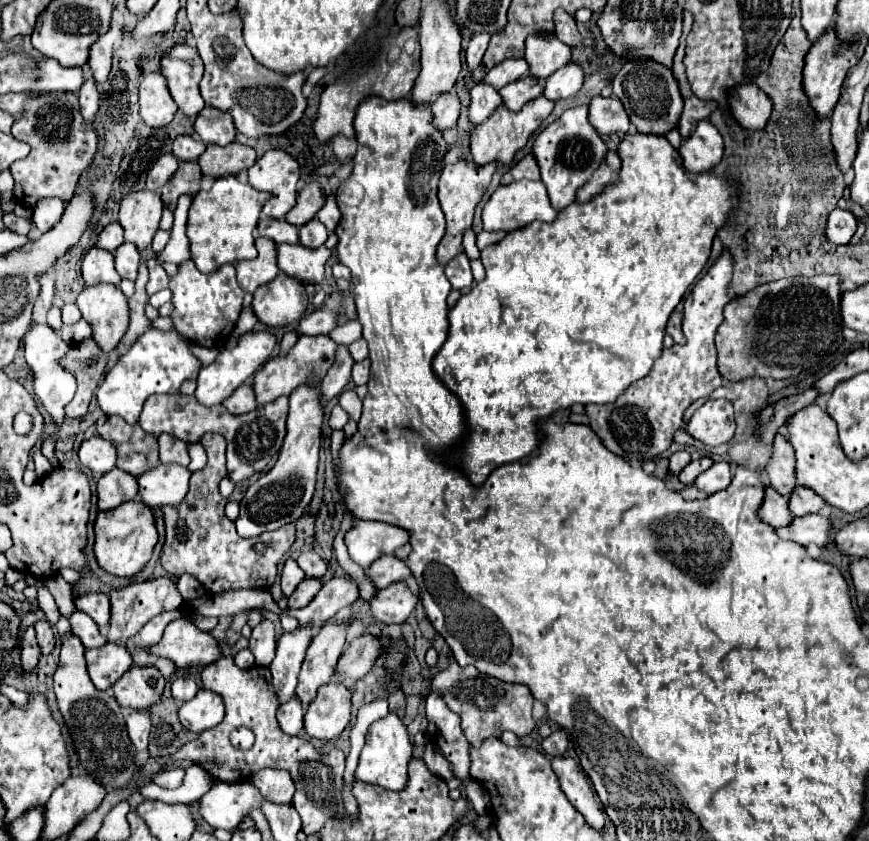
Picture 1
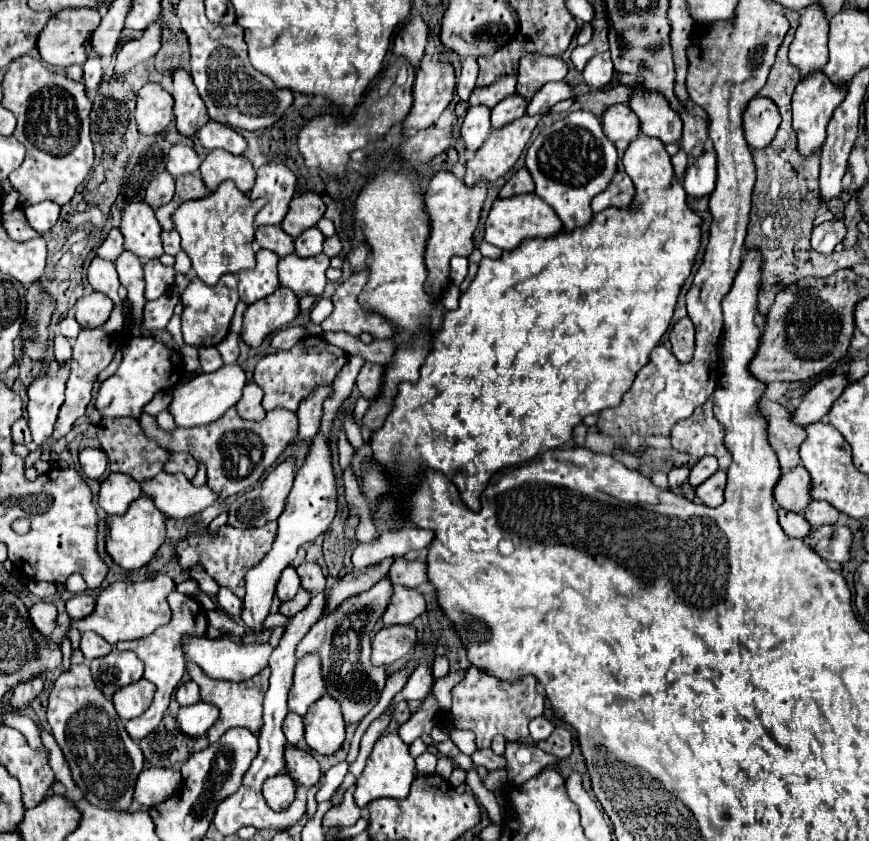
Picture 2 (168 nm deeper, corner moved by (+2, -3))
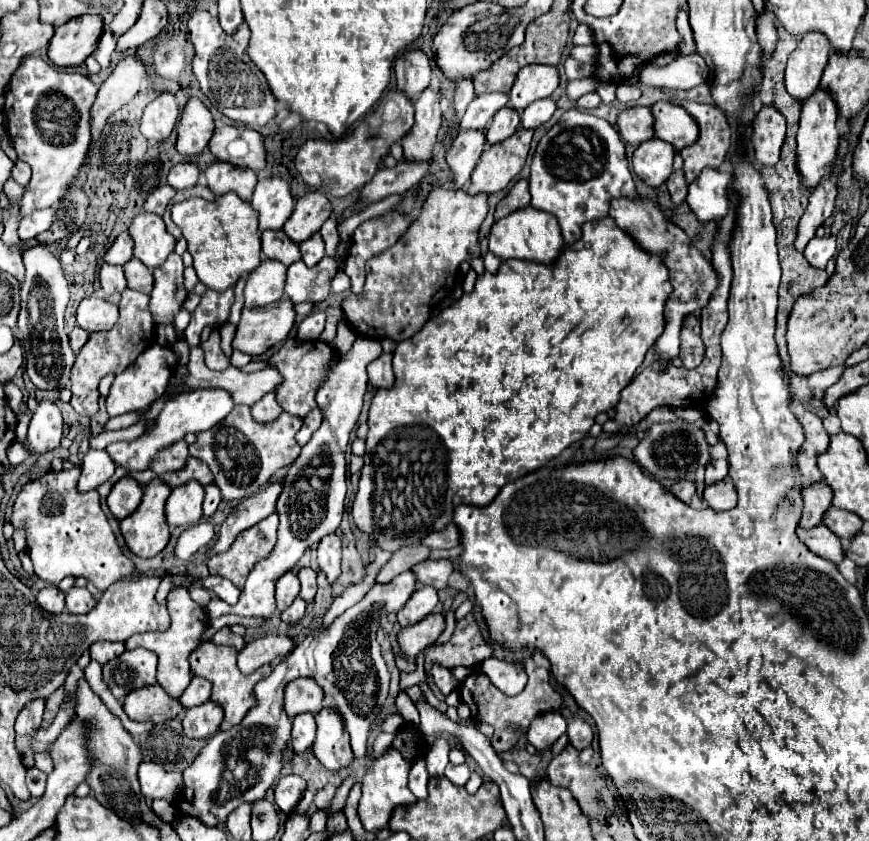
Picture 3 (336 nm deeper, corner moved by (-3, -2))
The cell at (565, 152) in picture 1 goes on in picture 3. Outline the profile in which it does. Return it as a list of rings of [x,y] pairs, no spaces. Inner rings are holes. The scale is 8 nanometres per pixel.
[[[569,109],[563,117],[541,137],[533,161],[531,161],[531,177],[529,177],[531,205],[543,211],[553,213],[559,219],[565,245],[573,245],[581,237],[581,225],[585,221],[601,219],[609,215],[609,201],[613,197],[635,197],[635,183],[631,171],[627,167],[625,143],[621,141],[617,129],[601,117],[591,113],[583,113],[579,109]]]

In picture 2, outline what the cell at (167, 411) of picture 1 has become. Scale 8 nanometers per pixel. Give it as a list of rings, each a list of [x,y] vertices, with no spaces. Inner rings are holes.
[[[230,408],[224,418],[208,426],[176,428],[174,432],[160,430],[156,418],[148,414],[140,416],[140,424],[148,438],[164,444],[172,452],[190,452],[200,464],[204,464],[208,470],[208,486],[222,500],[248,488],[254,488],[262,480],[262,476],[278,462],[278,458],[298,434],[298,416],[284,408],[270,410],[260,422],[242,420],[236,408]]]

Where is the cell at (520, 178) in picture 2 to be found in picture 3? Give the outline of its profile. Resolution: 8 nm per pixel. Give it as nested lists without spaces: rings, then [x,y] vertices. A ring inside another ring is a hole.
[[[519,179],[511,191],[507,193],[507,197],[503,197],[497,205],[497,211],[495,211],[495,219],[501,219],[505,215],[509,215],[511,211],[515,209],[521,209],[521,207],[527,207],[531,201],[531,195],[529,195],[529,181],[527,179]]]

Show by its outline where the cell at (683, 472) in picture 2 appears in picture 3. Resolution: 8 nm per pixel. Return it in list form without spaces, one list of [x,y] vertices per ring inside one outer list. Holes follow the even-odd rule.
[[[681,479],[677,481],[671,489],[669,489],[673,495],[677,495],[679,499],[683,499],[685,503],[691,503],[693,495],[695,495],[695,483],[689,481],[689,479]]]

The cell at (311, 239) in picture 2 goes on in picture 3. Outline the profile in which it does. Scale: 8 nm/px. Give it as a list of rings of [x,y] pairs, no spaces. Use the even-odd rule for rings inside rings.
[[[313,233],[307,241],[303,241],[301,245],[301,259],[305,261],[305,265],[309,265],[309,267],[313,267],[313,265],[317,265],[321,259],[323,259],[323,255],[325,255],[325,241],[321,239],[321,233]]]

